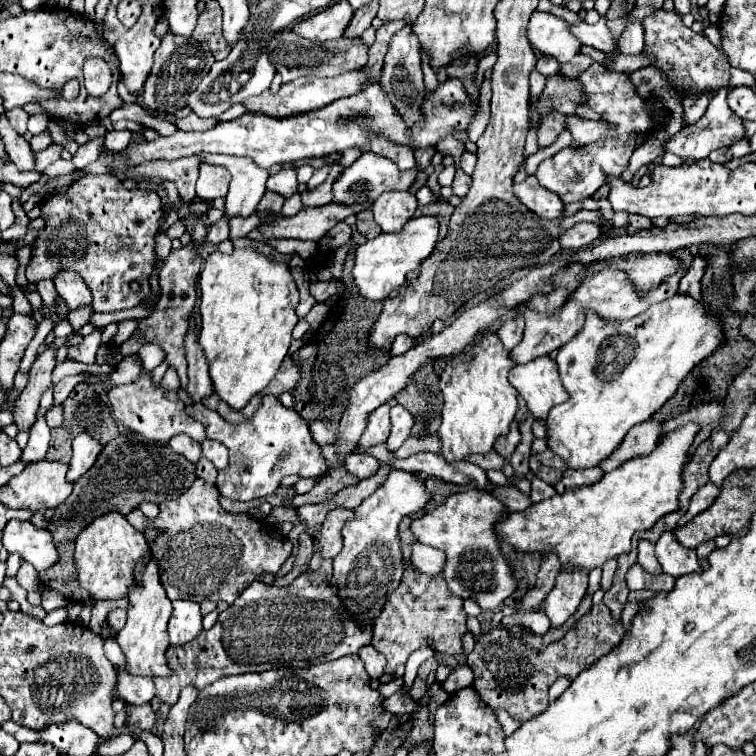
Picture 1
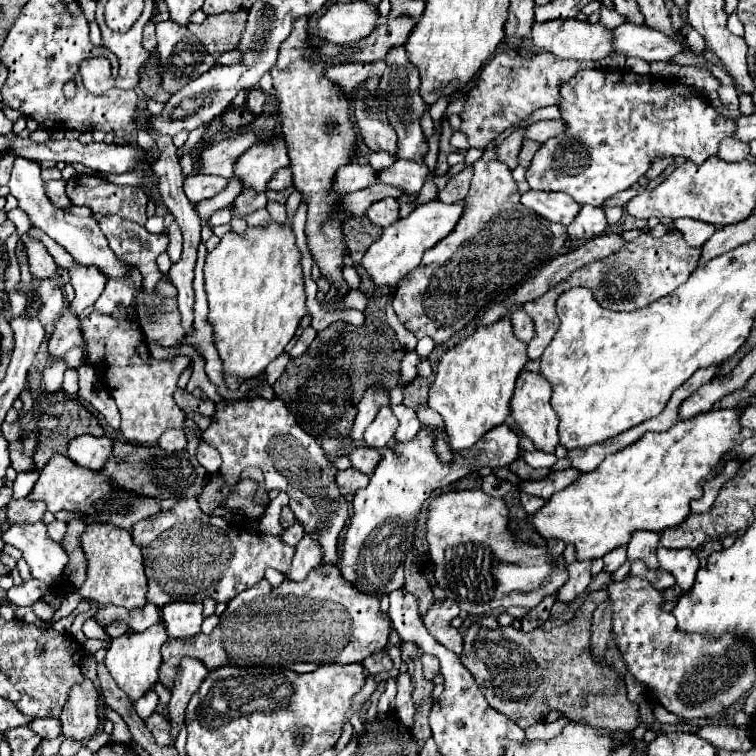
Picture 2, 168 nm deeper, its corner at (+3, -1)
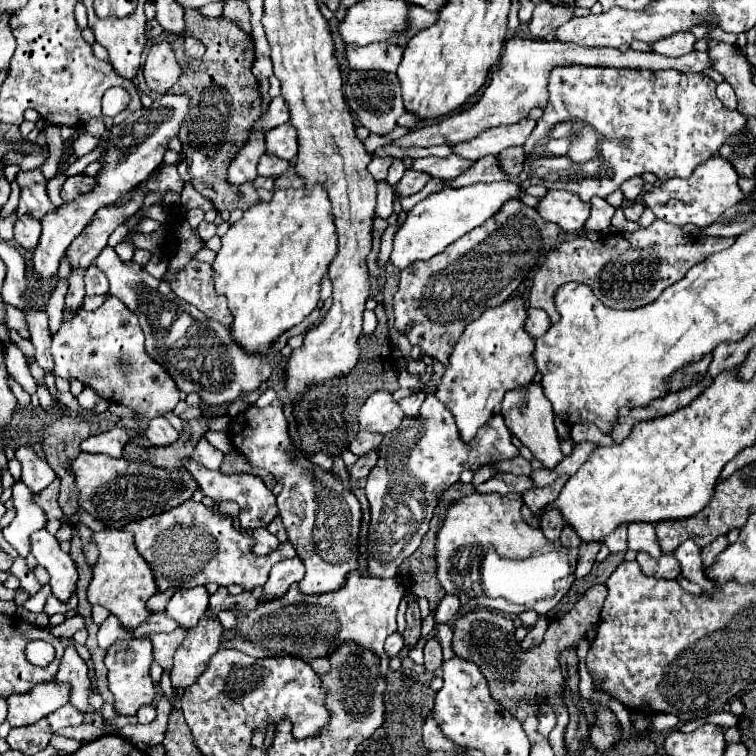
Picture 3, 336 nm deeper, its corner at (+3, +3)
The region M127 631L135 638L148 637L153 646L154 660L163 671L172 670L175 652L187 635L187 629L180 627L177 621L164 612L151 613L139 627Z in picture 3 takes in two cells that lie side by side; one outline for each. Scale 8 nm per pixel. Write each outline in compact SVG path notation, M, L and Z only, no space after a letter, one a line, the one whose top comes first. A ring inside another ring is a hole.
M164 612L151 613L149 618L142 622L136 629L128 629L127 631L133 637L149 637L150 634L171 633L179 628L180 625L173 618L169 618Z
M179 627L171 633L150 634L150 640L153 646L154 660L161 665L163 671L171 671L174 664L174 655L183 639L187 635L187 629Z

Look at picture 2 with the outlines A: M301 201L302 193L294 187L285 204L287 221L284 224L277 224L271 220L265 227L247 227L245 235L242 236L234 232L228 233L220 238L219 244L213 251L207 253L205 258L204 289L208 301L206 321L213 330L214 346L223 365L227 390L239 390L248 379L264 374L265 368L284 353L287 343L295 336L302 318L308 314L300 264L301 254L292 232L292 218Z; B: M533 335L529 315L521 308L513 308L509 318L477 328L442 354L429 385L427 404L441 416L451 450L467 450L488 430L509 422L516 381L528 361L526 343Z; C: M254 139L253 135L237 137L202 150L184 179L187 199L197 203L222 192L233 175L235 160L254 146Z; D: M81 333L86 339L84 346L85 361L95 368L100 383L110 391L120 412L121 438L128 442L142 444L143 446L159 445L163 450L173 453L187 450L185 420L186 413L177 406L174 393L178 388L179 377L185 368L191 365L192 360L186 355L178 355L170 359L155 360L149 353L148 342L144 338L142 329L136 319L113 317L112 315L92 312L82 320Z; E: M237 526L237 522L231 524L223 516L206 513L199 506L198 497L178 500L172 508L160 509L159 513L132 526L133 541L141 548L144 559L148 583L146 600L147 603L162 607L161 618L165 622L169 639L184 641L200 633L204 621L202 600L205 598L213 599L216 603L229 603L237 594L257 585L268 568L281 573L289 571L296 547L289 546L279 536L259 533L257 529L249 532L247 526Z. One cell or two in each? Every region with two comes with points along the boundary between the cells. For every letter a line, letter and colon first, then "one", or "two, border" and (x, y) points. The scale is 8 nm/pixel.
A: one
B: two, border (509, 318), (512, 335), (525, 343)
C: two, border (187, 176), (199, 172), (216, 174), (227, 179)
D: two, border (184, 431), (177, 428), (168, 429), (158, 439), (157, 444)
E: two, border (201, 602), (169, 601), (162, 607)

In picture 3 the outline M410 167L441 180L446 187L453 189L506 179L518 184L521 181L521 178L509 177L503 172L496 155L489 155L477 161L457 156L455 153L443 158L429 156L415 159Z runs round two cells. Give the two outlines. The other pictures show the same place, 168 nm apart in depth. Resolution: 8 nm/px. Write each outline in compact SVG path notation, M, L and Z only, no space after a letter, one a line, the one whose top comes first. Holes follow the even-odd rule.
M453 153L443 158L429 156L415 159L410 169L424 172L431 175L432 178L445 181L464 174L464 172L471 168L471 166L474 166L474 164L474 160L469 160Z
M489 155L488 157L480 158L475 161L474 166L467 169L464 174L460 174L457 178L442 181L442 183L449 188L461 188L470 186L476 183L491 183L495 181L510 180L515 183L520 183L521 178L509 177L503 172L501 166L498 165L496 155Z

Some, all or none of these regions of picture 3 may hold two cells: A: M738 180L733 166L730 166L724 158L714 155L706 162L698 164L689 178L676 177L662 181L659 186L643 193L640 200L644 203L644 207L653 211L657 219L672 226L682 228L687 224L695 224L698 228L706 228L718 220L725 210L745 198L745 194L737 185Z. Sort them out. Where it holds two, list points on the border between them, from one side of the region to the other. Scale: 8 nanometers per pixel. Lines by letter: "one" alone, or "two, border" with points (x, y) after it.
A: one

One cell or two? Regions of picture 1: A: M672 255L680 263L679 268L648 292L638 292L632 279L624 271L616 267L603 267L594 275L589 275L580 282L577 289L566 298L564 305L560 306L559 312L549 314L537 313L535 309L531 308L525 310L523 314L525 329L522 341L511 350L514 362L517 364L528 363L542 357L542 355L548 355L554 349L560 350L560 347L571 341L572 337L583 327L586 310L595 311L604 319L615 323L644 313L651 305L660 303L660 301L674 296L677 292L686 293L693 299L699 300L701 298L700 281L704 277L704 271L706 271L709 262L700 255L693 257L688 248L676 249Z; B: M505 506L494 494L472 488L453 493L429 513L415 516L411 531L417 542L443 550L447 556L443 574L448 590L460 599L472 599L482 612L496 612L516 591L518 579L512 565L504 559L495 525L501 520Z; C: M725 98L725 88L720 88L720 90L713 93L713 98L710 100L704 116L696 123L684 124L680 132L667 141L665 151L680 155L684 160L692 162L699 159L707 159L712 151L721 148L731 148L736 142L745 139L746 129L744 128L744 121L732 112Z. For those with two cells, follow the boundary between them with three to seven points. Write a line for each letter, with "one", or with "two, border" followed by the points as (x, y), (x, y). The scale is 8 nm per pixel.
A: two, border (694, 257), (678, 283), (678, 291)
B: one
C: one

